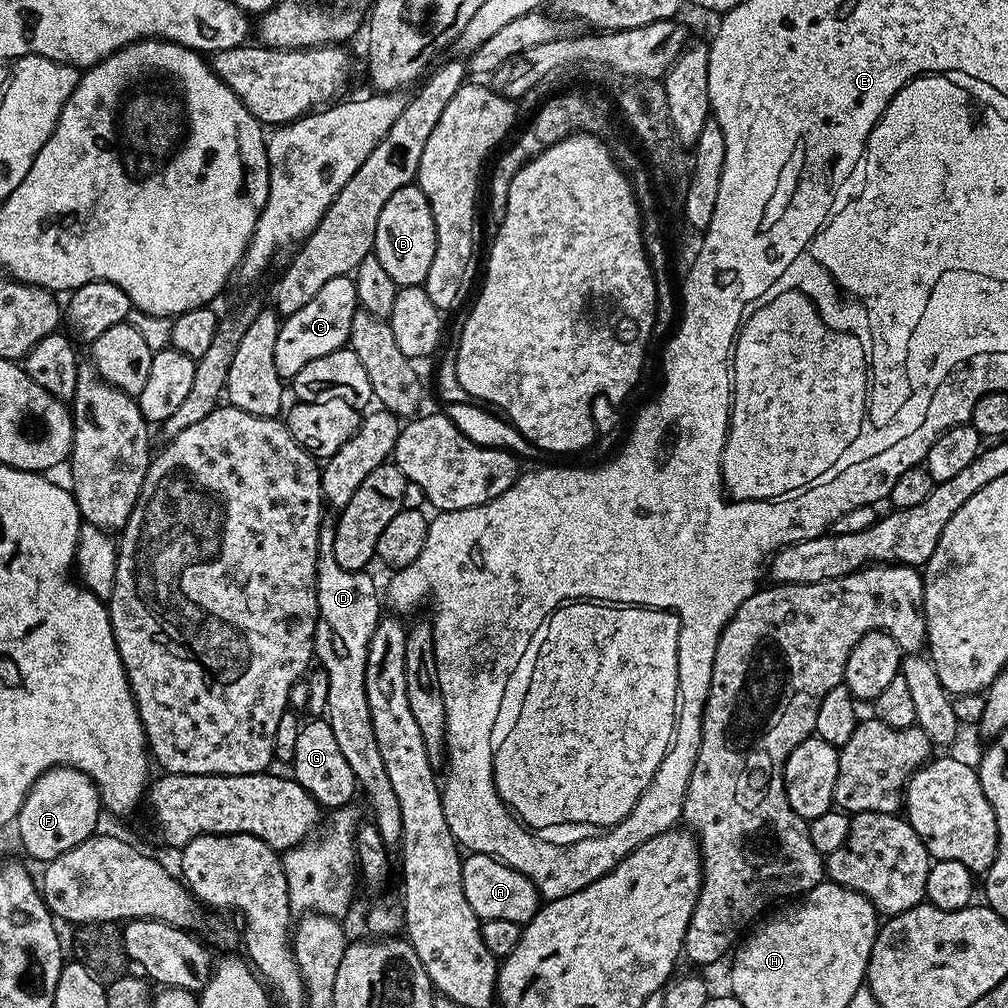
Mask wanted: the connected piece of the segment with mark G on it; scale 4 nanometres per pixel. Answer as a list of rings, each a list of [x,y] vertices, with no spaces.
[[[312,718],[312,721],[305,723],[301,727],[295,743],[294,758],[290,765],[291,775],[306,790],[306,794],[310,794],[321,809],[336,808],[332,810],[344,810],[352,799],[357,799],[358,789],[356,787],[356,779],[354,778],[354,770],[350,770],[349,764],[346,763],[346,757],[343,756],[342,750],[338,746],[338,742],[334,739],[334,730],[330,730],[327,719]]]

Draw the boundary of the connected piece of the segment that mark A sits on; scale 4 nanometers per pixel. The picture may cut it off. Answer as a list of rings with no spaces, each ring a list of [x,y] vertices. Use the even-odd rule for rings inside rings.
[[[473,852],[463,857],[462,890],[466,890],[466,902],[481,922],[490,918],[507,918],[509,922],[523,926],[532,921],[542,906],[541,894],[532,880],[484,852]]]

